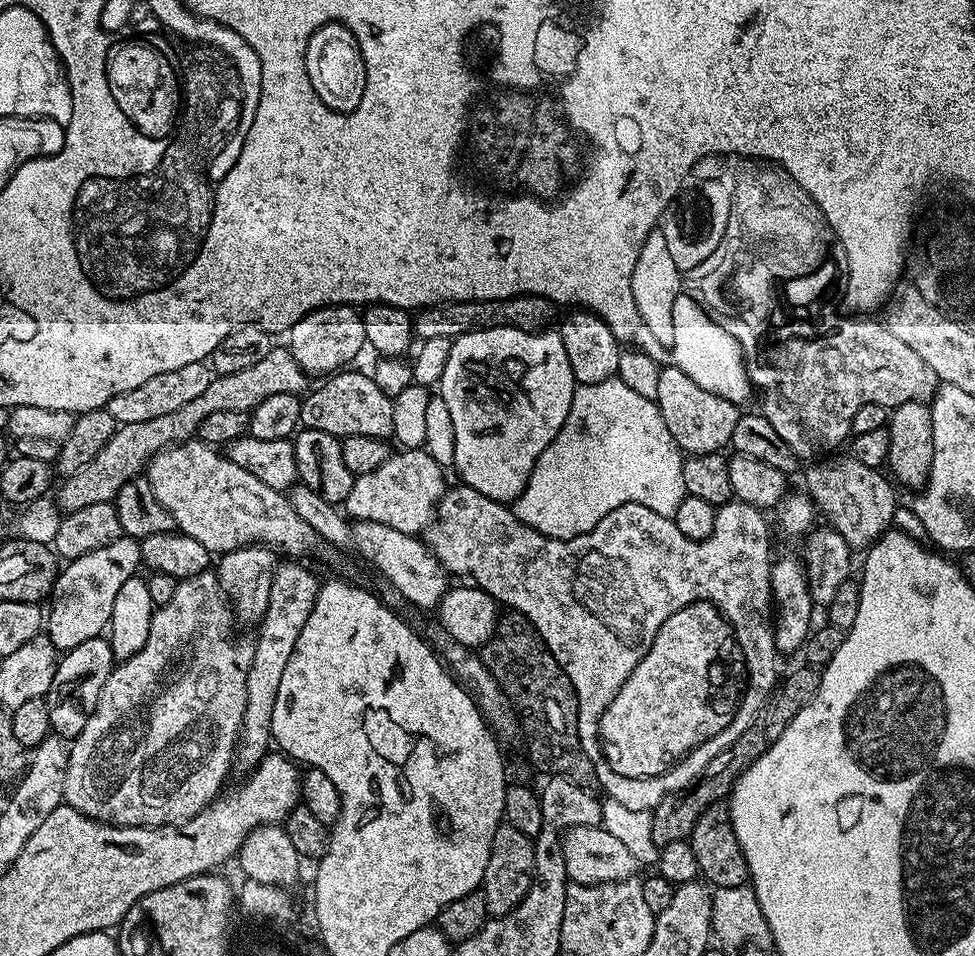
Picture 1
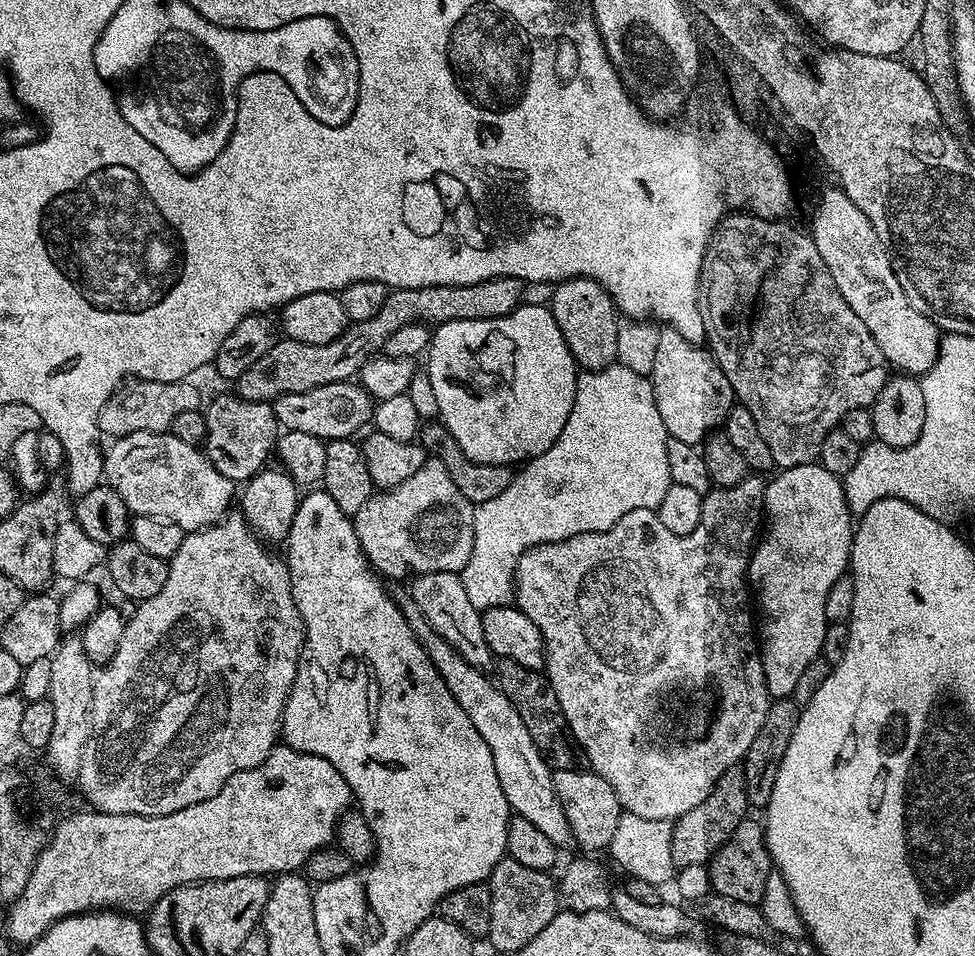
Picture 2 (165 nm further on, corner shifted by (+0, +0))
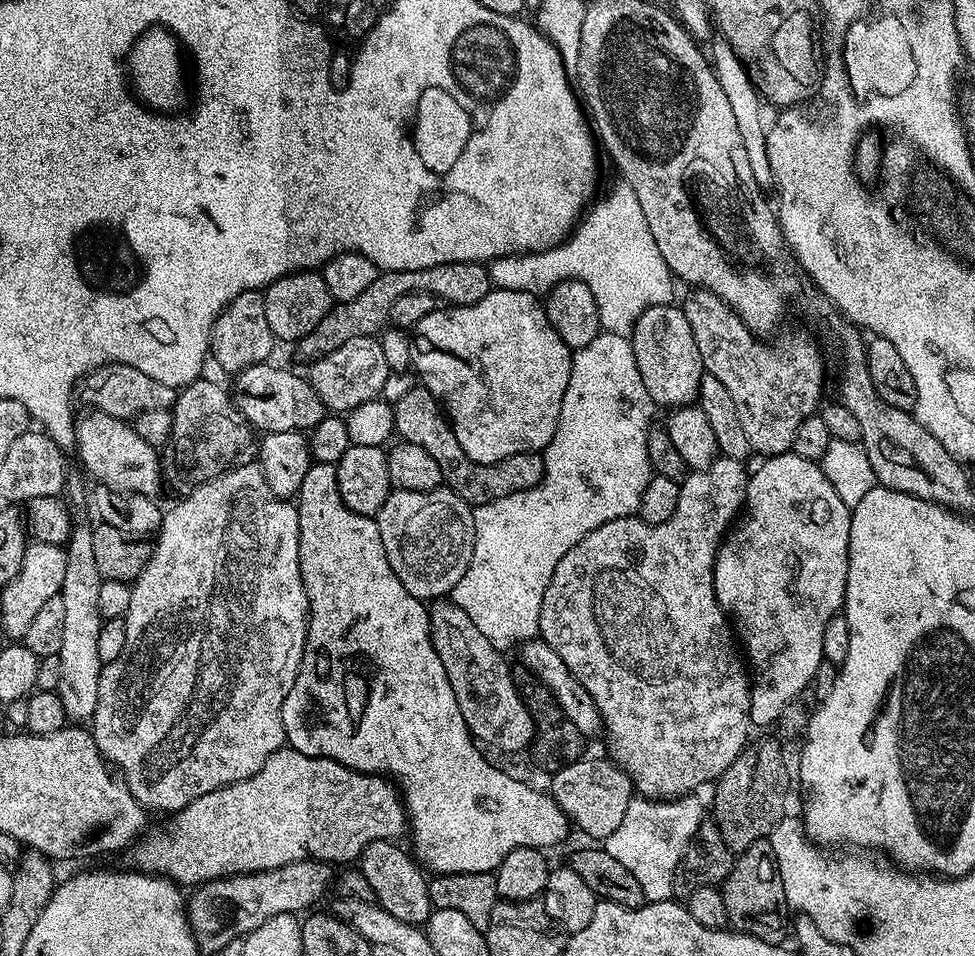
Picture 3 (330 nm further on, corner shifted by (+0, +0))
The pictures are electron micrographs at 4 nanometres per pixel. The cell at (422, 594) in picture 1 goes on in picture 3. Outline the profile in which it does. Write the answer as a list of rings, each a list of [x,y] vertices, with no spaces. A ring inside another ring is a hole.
[[[451,599],[435,601],[430,615],[434,648],[442,658],[442,666],[446,666],[446,678],[450,678],[468,731],[477,741],[485,740],[504,752],[520,752],[528,743],[531,745],[537,739],[536,727],[512,680],[513,669],[500,657],[503,655]]]

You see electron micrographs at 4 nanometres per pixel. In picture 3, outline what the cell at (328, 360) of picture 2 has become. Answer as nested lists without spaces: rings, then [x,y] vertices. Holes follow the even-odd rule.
[[[481,263],[475,264],[443,264],[426,270],[413,272],[385,272],[381,271],[374,282],[358,298],[350,301],[333,303],[325,317],[312,330],[298,341],[300,352],[305,361],[311,362],[317,356],[325,356],[338,346],[350,342],[350,338],[376,336],[389,323],[390,306],[402,298],[402,294],[411,292],[425,292],[435,296],[437,301],[448,306],[458,304],[473,304],[478,302],[490,290],[490,281],[485,267]]]

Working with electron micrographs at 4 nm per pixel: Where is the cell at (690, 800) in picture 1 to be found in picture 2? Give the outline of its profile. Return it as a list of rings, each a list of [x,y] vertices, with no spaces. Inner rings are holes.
[[[737,766],[728,768],[722,778],[710,790],[710,794],[700,805],[694,806],[694,810],[686,810],[672,826],[672,836],[668,840],[667,855],[672,855],[677,869],[686,866],[707,865],[712,855],[722,847],[726,838],[734,834],[734,826],[742,822],[749,815],[750,805],[746,794],[746,782],[744,781],[744,769]]]

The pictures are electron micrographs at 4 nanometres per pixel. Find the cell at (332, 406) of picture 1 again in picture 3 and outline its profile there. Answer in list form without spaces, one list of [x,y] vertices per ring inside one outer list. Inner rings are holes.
[[[272,362],[244,368],[235,377],[234,407],[257,433],[304,432],[322,422],[326,409],[303,375],[295,376],[284,368],[275,368]]]

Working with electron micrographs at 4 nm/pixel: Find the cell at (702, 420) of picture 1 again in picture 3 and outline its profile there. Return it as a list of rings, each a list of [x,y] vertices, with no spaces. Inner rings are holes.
[[[675,303],[650,306],[636,320],[630,339],[634,358],[638,362],[638,374],[642,374],[642,383],[650,392],[650,398],[653,399],[656,406],[661,409],[664,407],[664,410],[671,410],[691,405],[699,397],[700,380],[706,373],[703,362],[700,361],[693,334],[691,334],[690,322],[684,316],[683,307],[677,306]]]

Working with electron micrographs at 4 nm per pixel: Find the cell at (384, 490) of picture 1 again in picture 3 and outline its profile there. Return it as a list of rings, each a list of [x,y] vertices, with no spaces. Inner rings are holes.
[[[441,486],[432,492],[395,489],[374,519],[394,574],[414,598],[435,602],[458,586],[474,554],[473,505]]]

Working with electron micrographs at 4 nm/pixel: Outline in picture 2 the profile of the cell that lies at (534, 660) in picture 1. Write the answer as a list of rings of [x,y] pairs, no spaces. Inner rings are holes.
[[[497,659],[495,683],[499,684],[502,694],[510,698],[514,710],[522,714],[522,722],[526,722],[526,730],[530,730],[530,738],[534,738],[534,746],[542,754],[548,767],[553,770],[578,770],[584,768],[586,761],[580,743],[574,738],[570,726],[566,722],[566,714],[562,714],[562,706],[558,706],[558,694],[554,694],[552,683],[543,671],[526,670],[513,660]]]

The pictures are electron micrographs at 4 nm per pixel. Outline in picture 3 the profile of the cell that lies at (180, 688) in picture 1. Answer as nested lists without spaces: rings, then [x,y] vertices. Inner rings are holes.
[[[259,463],[238,465],[204,484],[195,485],[190,492],[192,493],[185,500],[178,501],[172,509],[169,507],[164,513],[164,521],[159,532],[155,533],[154,547],[151,549],[146,566],[132,584],[128,613],[122,617],[124,645],[111,657],[112,661],[118,662],[118,659],[122,660],[124,656],[130,656],[130,662],[134,660],[132,664],[142,662],[142,666],[150,666],[156,670],[160,668],[162,672],[166,672],[166,682],[164,682],[166,700],[168,700],[168,706],[178,706],[178,712],[170,712],[170,716],[164,714],[162,720],[158,718],[158,722],[152,726],[142,726],[144,734],[138,734],[142,740],[132,744],[136,746],[136,750],[112,750],[112,746],[102,746],[100,718],[92,718],[90,721],[90,731],[98,750],[104,755],[109,765],[118,769],[124,785],[137,802],[145,809],[157,808],[160,812],[168,812],[167,814],[179,812],[190,802],[194,802],[194,798],[202,798],[202,794],[210,794],[222,786],[258,774],[258,770],[266,766],[266,758],[270,758],[270,754],[285,747],[282,702],[286,694],[290,694],[300,673],[300,659],[304,657],[304,643],[308,641],[310,615],[308,595],[304,589],[300,569],[300,527],[296,513],[297,505],[291,499],[276,496],[274,490],[270,490]]]

